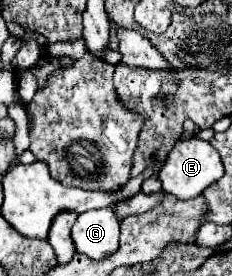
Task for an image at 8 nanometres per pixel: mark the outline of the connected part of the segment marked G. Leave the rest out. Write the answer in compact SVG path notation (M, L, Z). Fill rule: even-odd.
M112 207L82 213L72 227L72 239L78 253L88 255L90 259L104 259L116 253L118 235L120 235L120 223Z

